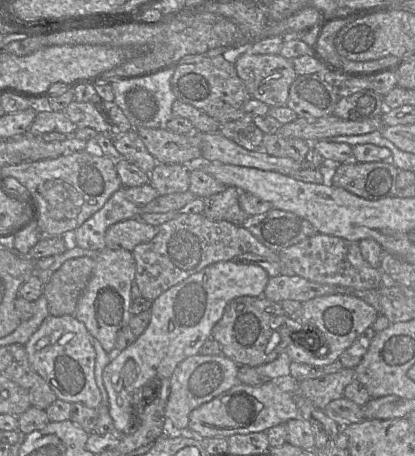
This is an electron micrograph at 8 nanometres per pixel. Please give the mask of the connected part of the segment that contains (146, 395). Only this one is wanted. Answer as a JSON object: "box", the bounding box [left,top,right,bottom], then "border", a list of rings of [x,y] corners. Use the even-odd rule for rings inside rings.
{"box":[103,261,269,437],"border":[[[221,261],[189,276],[152,301],[151,319],[146,330],[132,345],[120,351],[103,371],[109,412],[117,436],[124,437],[132,432],[134,418],[139,416],[137,400],[149,405],[159,399],[166,378],[171,378],[183,360],[200,353],[227,304],[241,296],[263,296],[269,279],[268,273],[257,265]]]}

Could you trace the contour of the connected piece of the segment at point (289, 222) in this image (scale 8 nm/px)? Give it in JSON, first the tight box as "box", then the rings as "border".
{"box":[243,208,318,253],"border":[[[275,208],[249,216],[243,227],[277,253],[318,233],[309,221],[292,212]]]}

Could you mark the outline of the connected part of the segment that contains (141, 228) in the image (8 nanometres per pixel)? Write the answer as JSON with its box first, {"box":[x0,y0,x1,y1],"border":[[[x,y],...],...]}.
{"box":[106,218,158,252],"border":[[[140,218],[123,220],[107,229],[106,248],[132,252],[137,245],[149,242],[157,233],[158,227],[147,224]]]}

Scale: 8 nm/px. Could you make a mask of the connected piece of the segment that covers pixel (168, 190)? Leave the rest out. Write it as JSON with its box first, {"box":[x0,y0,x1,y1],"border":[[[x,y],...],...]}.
{"box":[149,163,189,196],"border":[[[157,163],[149,177],[150,185],[158,192],[158,196],[189,190],[188,166],[182,164]]]}

